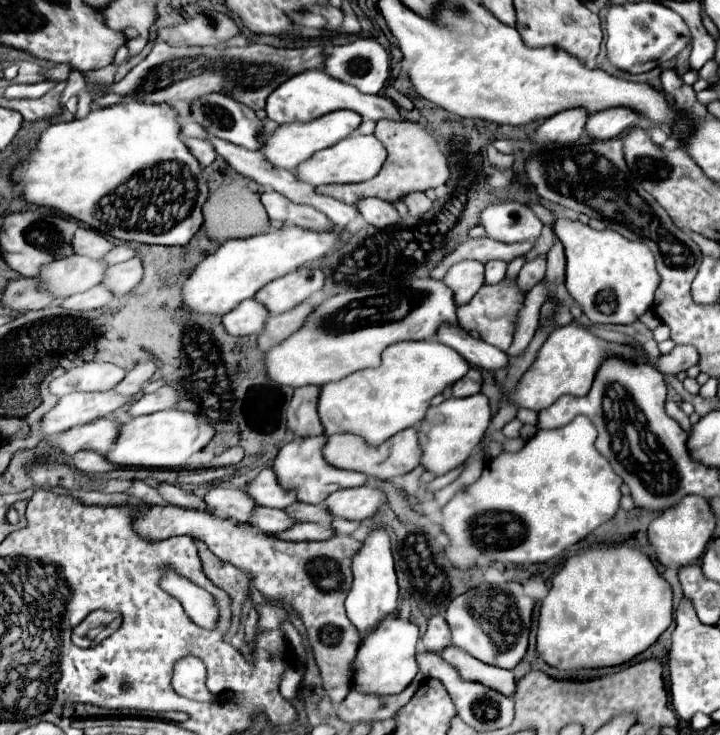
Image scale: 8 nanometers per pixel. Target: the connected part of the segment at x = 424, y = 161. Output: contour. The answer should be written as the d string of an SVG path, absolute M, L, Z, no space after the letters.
M384 118L384 120L378 120L374 136L388 150L388 158L386 158L382 170L378 172L378 176L374 176L366 182L360 182L360 184L324 184L324 186L318 186L320 194L334 196L336 200L342 200L346 204L354 204L360 198L370 198L370 196L386 200L386 202L396 202L404 194L418 192L418 190L424 192L428 188L436 188L436 186L446 184L448 174L450 174L448 160L446 160L444 150L440 148L440 144L436 142L434 134L428 128L414 124L414 122L408 122L408 120L394 122L394 120Z

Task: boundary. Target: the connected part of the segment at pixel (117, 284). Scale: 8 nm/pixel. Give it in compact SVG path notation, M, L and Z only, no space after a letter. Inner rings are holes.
M132 258L120 264L114 264L108 270L108 276L104 280L104 284L114 292L114 294L124 294L130 292L142 278L144 270L142 270L142 258Z

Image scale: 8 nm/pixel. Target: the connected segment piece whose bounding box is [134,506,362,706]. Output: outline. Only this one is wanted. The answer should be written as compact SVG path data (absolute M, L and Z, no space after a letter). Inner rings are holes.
M152 506L142 510L136 518L136 530L142 538L166 540L170 536L186 534L202 540L220 560L232 560L234 566L248 570L254 586L270 600L294 608L306 630L322 672L324 690L338 706L352 690L352 662L358 650L358 632L348 620L344 598L352 586L352 556L362 548L362 542L350 536L334 536L324 542L286 542L266 534L250 524L238 524L220 518L208 510L190 510L178 506ZM330 626L330 628L328 628Z

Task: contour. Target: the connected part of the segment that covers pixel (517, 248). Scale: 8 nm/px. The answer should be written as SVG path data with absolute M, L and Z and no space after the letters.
M470 238L456 246L454 252L450 252L434 270L430 270L430 276L436 280L442 280L448 268L462 260L478 260L478 262L490 262L490 260L504 260L512 262L516 256L522 256L530 252L530 242L518 242L518 244L504 244L496 242L492 238Z

